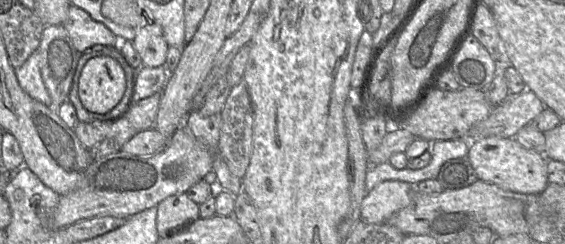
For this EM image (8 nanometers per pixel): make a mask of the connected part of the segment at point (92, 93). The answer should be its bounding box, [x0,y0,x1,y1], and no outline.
[78,54,126,114]

